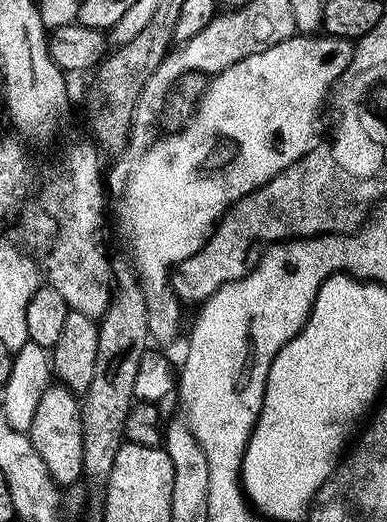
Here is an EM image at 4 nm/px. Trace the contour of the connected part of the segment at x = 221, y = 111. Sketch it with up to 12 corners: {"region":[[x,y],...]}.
{"region":[[292,36],[207,82],[128,183],[156,347],[171,276],[309,153],[352,43]]}

